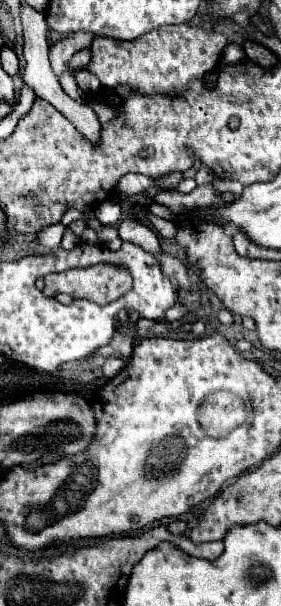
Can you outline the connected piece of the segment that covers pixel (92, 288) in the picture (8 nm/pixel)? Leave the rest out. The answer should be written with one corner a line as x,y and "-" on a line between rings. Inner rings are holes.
93,265
85,269
67,269
63,273
45,275
47,297
57,293
73,295
75,299
87,299
93,303
111,303
131,289
131,275
123,267

